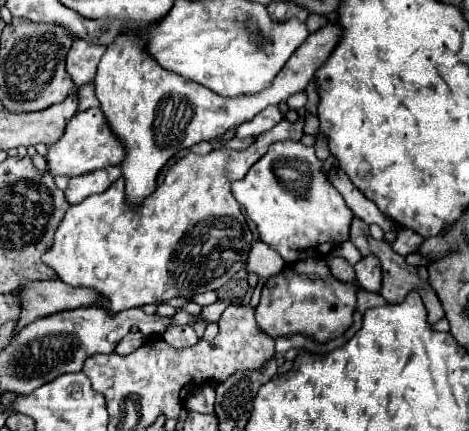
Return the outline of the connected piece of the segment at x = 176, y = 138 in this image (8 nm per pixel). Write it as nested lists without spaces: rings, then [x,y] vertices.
[[[334,23],[324,25],[316,33],[308,35],[308,39],[292,53],[268,89],[238,97],[222,97],[204,85],[186,81],[176,73],[166,73],[160,65],[154,65],[146,53],[142,53],[142,45],[138,43],[136,35],[118,37],[114,45],[108,45],[106,53],[100,59],[94,87],[110,131],[126,151],[120,169],[128,205],[140,207],[144,199],[156,191],[158,173],[168,163],[168,159],[180,151],[180,147],[190,149],[200,141],[218,139],[228,129],[236,129],[238,125],[252,121],[268,105],[278,105],[290,95],[304,91],[306,85],[314,79],[316,69],[322,67],[330,57],[338,37],[340,29]]]

